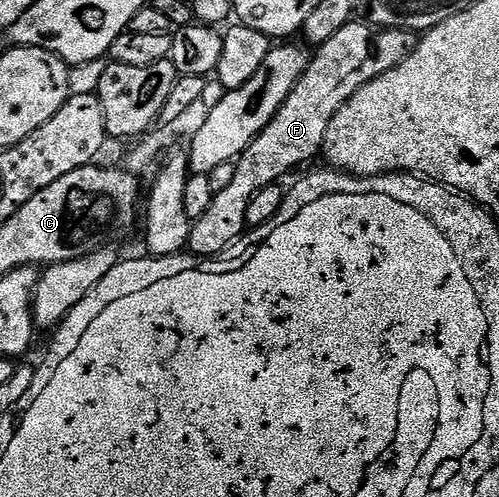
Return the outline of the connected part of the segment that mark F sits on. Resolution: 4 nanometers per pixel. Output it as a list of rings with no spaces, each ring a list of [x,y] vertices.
[[[353,20],[349,24],[345,24],[345,28],[341,28],[341,32],[337,32],[337,36],[325,40],[325,44],[314,51],[311,62],[305,68],[301,80],[297,80],[293,92],[289,92],[289,100],[285,100],[285,104],[281,104],[277,116],[273,116],[273,120],[269,120],[269,124],[257,135],[253,144],[249,144],[249,148],[245,148],[243,155],[234,163],[235,171],[232,172],[231,179],[228,180],[227,186],[220,185],[216,189],[213,204],[209,204],[205,216],[194,219],[189,243],[190,253],[201,258],[217,258],[230,246],[234,246],[248,229],[245,212],[249,212],[249,200],[253,200],[253,196],[257,196],[257,192],[282,183],[284,181],[282,178],[294,166],[303,166],[306,162],[313,161],[315,157],[318,159],[323,149],[325,132],[329,132],[329,120],[333,120],[333,116],[337,116],[340,108],[360,88],[369,84],[369,80],[377,80],[377,76],[389,72],[394,66],[404,62],[415,50],[417,38],[412,31],[380,28],[368,24],[366,21],[363,21],[364,23],[359,21]]]

